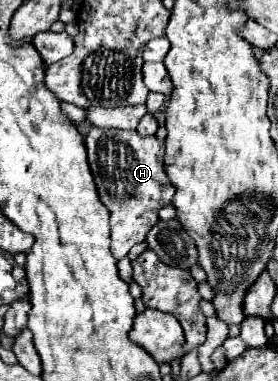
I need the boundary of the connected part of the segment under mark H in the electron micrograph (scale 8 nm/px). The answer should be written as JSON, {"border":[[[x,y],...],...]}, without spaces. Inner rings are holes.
{"border":[[[90,127],[84,143],[100,201],[110,211],[110,249],[116,259],[122,259],[136,243],[146,239],[148,231],[158,223],[158,211],[174,197],[174,185],[164,171],[164,145],[154,135],[140,137],[136,131],[100,127]]]}

